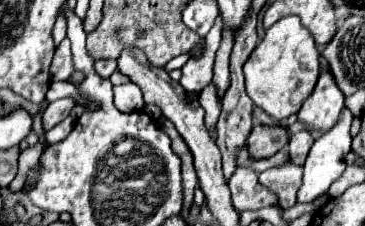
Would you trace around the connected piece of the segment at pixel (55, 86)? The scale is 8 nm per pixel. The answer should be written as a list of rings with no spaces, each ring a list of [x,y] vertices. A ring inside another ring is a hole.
[[[52,81],[50,89],[46,93],[46,99],[54,101],[54,99],[60,99],[60,97],[74,97],[78,105],[82,103],[80,97],[76,97],[76,89],[74,89],[72,83],[68,83],[68,81]]]

